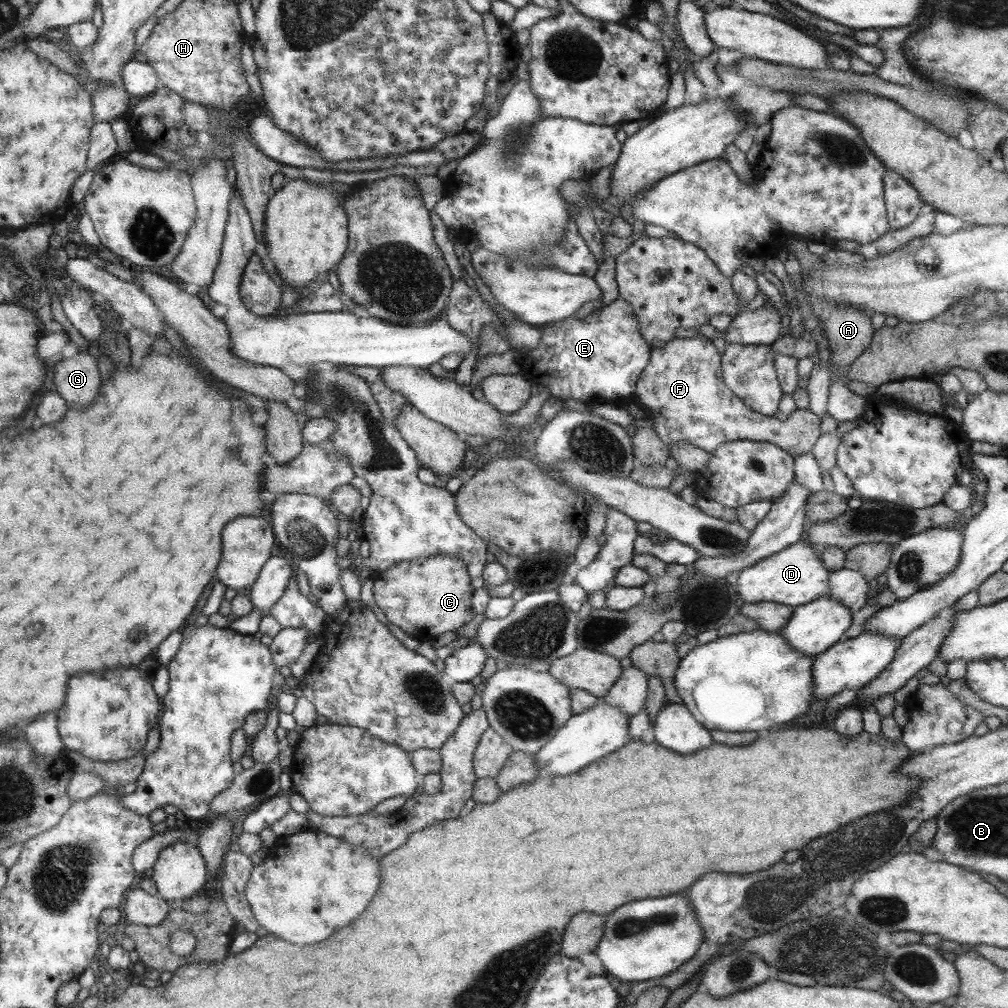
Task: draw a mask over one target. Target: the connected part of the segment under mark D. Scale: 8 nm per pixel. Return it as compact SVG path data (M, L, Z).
M803 540L795 542L787 549L779 553L765 557L757 561L754 565L741 569L738 573L736 585L741 600L745 603L755 604L755 602L776 602L785 606L796 607L806 605L808 602L823 596L827 590L826 567L821 566L819 560L815 560L815 554Z

